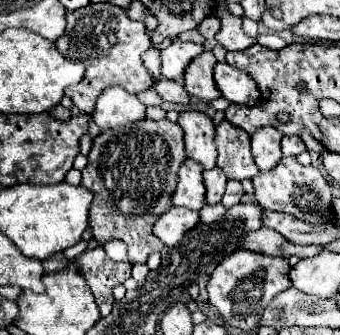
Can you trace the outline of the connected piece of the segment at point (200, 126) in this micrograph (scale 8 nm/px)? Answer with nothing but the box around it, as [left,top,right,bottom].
[178,112,216,170]

